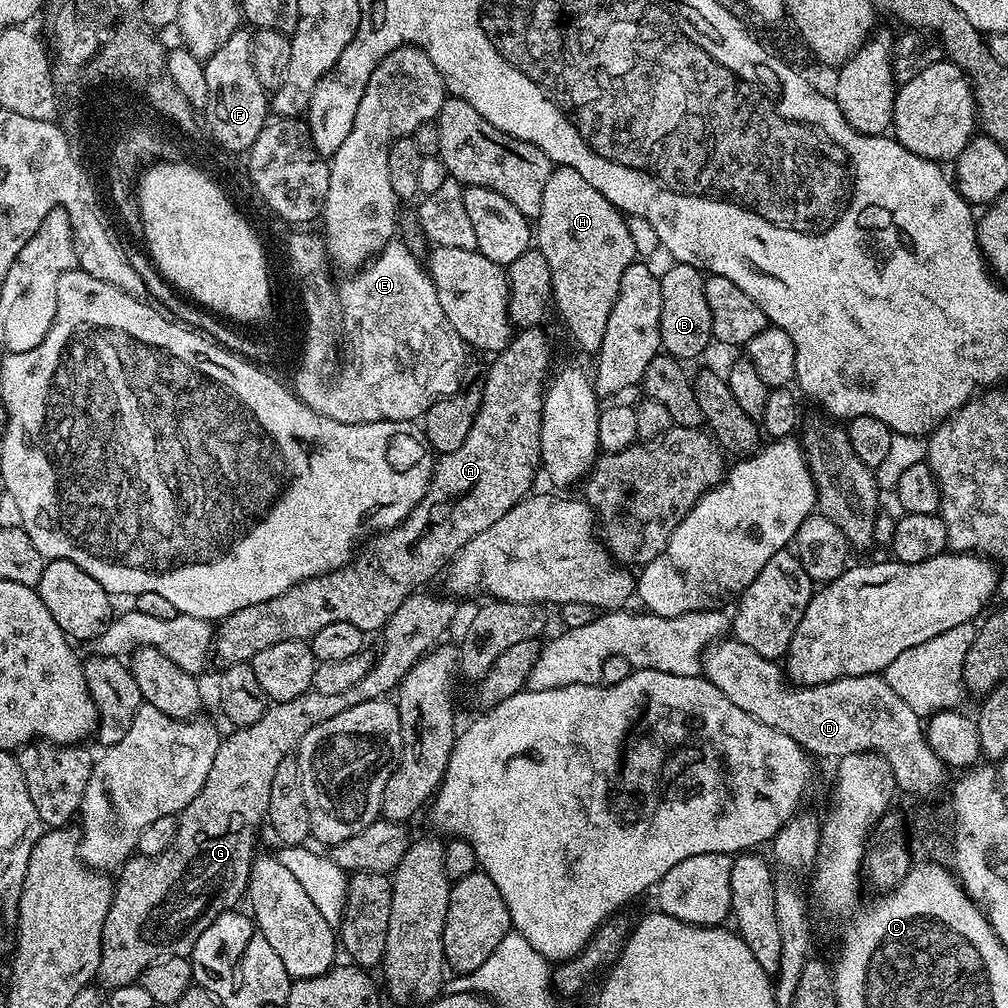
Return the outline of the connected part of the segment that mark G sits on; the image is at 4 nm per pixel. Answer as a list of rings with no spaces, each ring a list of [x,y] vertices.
[[[428,590],[414,592],[408,596],[406,602],[402,602],[402,606],[398,606],[398,610],[394,610],[392,617],[384,624],[382,629],[382,637],[384,636],[384,653],[382,653],[381,656],[377,655],[375,659],[373,659],[366,678],[362,678],[362,682],[354,682],[354,686],[350,690],[346,690],[342,694],[322,694],[315,690],[309,690],[303,692],[298,698],[290,698],[281,704],[273,703],[264,711],[262,718],[258,718],[258,722],[254,722],[245,728],[236,728],[232,730],[229,736],[227,733],[227,735],[221,739],[220,745],[218,746],[218,754],[214,754],[214,766],[210,770],[210,774],[206,774],[206,782],[202,786],[202,790],[198,790],[194,802],[190,802],[190,806],[186,806],[184,811],[179,813],[178,834],[174,838],[170,850],[166,850],[161,856],[141,856],[139,854],[133,854],[124,861],[122,867],[119,869],[118,875],[120,875],[120,877],[118,875],[115,877],[110,910],[106,914],[106,922],[102,926],[102,954],[100,955],[98,980],[99,983],[102,982],[105,984],[105,989],[111,990],[118,986],[137,983],[140,975],[146,970],[146,966],[150,966],[154,962],[158,962],[167,956],[191,957],[192,947],[198,942],[202,930],[206,930],[206,926],[210,926],[210,922],[214,922],[214,918],[218,918],[224,912],[233,911],[233,909],[239,905],[236,903],[238,903],[240,899],[241,901],[245,899],[249,884],[248,879],[251,874],[252,859],[254,857],[252,847],[256,844],[256,827],[262,824],[262,821],[267,817],[268,807],[270,806],[270,782],[274,782],[274,773],[278,770],[278,762],[282,762],[282,758],[289,756],[293,749],[299,745],[300,739],[302,739],[315,724],[321,724],[324,720],[334,718],[334,714],[342,714],[342,710],[346,710],[355,704],[378,700],[395,693],[404,680],[404,675],[407,674],[427,652],[432,651],[433,648],[441,643],[440,635],[451,626],[452,619],[456,616],[456,608],[451,604],[453,601],[451,599],[448,600],[443,600],[440,596],[431,596]]]

